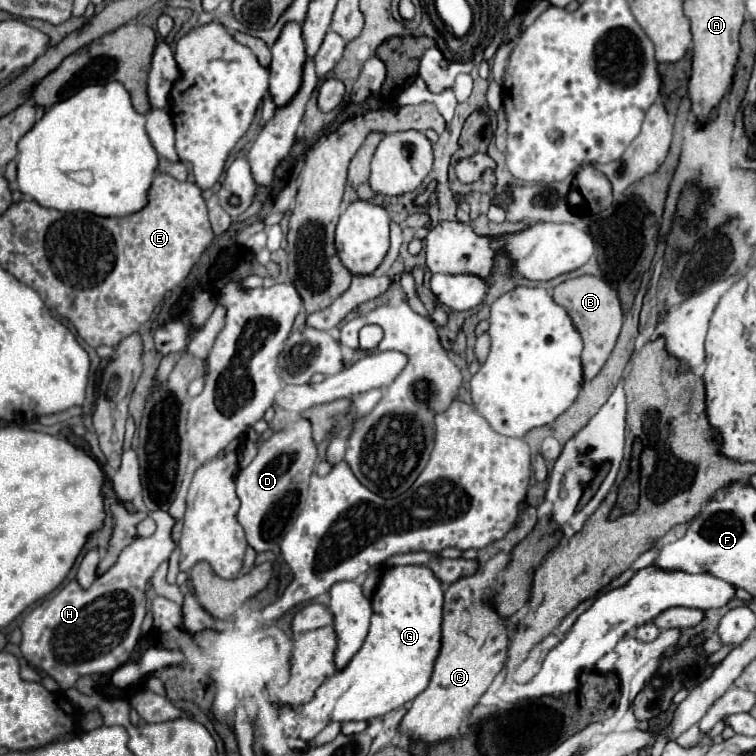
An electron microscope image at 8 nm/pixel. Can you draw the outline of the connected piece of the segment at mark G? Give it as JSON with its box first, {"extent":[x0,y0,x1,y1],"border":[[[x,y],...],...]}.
{"extent":[283,566,443,740],"border":[[[395,566],[395,568],[387,568],[385,574],[381,576],[381,582],[377,586],[377,592],[373,594],[371,598],[371,604],[373,604],[373,614],[371,614],[371,628],[369,628],[369,634],[361,646],[361,650],[349,660],[349,664],[343,668],[343,670],[337,670],[333,676],[329,676],[315,692],[315,696],[301,704],[301,706],[291,706],[291,704],[285,704],[285,716],[287,720],[283,722],[285,730],[301,740],[311,740],[315,738],[329,722],[349,722],[349,720],[373,720],[373,718],[379,718],[383,714],[387,714],[389,710],[395,710],[395,708],[401,708],[405,702],[411,702],[415,696],[419,696],[427,684],[429,684],[429,676],[433,672],[433,660],[437,658],[437,648],[441,648],[441,612],[443,612],[443,588],[441,588],[441,582],[435,578],[435,574],[425,568],[425,566]]]}

